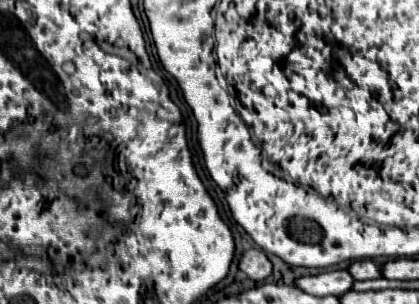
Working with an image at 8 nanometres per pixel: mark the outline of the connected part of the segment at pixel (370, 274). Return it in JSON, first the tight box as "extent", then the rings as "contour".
{"extent":[347,259,381,279],"contour":[[[363,259],[363,261],[353,261],[347,271],[351,273],[353,279],[377,279],[381,277],[379,275],[379,265],[369,261],[369,259]]]}

